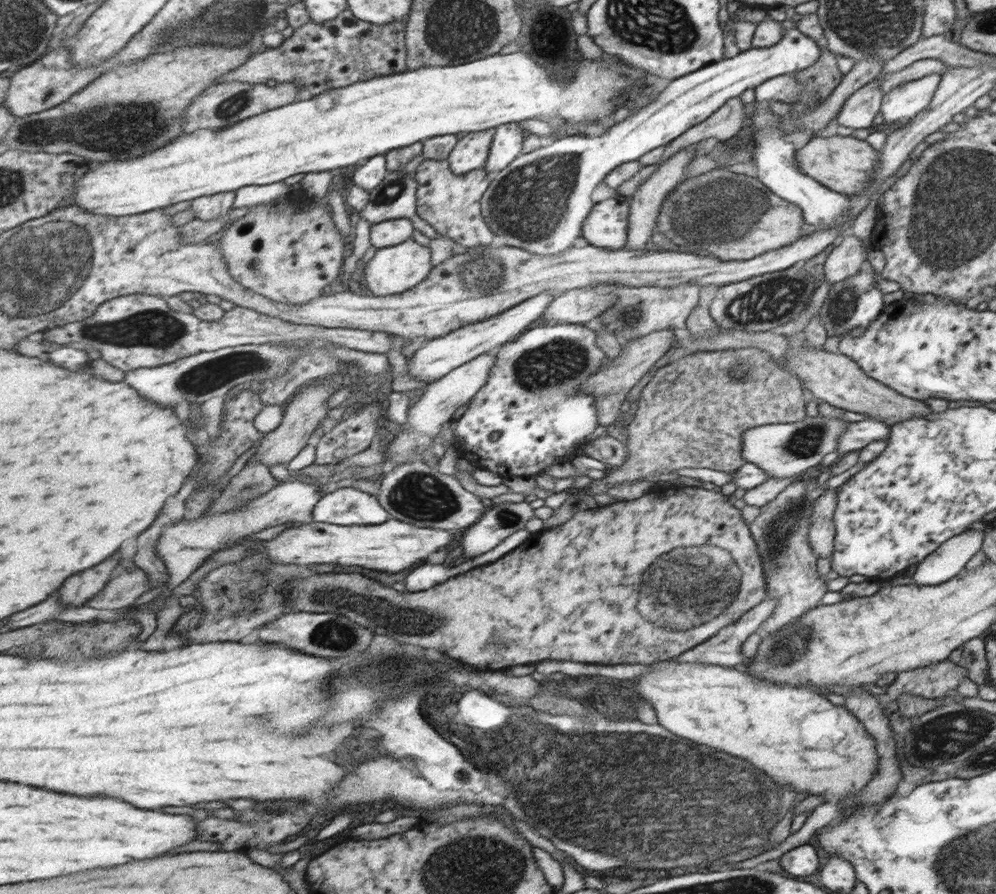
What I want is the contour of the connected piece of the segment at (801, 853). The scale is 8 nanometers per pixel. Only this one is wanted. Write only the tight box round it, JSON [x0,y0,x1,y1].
[778,843,823,877]

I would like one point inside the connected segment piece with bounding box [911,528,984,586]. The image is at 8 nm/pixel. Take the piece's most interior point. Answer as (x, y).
(944, 563)

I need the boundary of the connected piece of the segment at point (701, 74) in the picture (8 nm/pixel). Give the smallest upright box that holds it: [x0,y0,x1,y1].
[480,27,819,255]

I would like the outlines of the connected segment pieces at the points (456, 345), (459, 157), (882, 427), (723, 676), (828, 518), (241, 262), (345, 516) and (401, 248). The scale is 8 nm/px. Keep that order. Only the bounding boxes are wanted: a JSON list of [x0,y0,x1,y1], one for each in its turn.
[[407,291,553,385],[448,129,494,174],[836,419,889,456],[632,659,877,800],[808,488,836,558],[220,191,348,304],[313,487,392,526],[364,238,434,296]]

